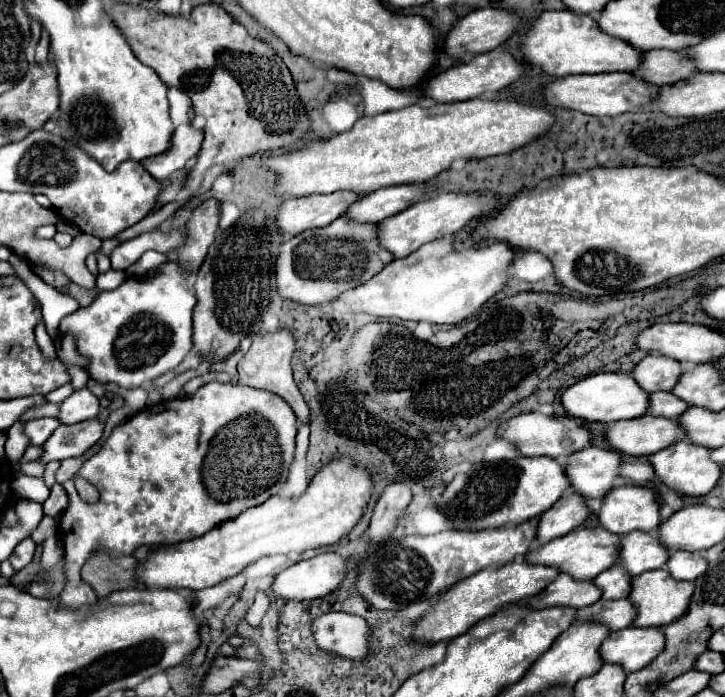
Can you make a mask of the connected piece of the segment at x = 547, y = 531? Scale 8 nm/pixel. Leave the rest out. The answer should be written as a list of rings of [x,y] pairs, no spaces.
[[[572,492],[570,496],[560,498],[546,514],[540,516],[538,524],[538,540],[540,544],[546,544],[554,538],[560,538],[574,528],[582,526],[590,516],[590,508],[586,504],[586,498],[582,498],[578,492]]]

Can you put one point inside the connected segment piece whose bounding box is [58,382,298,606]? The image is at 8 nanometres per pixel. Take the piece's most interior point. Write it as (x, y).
(172, 472)

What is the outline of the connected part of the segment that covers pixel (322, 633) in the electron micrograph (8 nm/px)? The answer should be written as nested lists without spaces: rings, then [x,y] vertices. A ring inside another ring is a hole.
[[[328,612],[314,620],[314,638],[318,648],[348,658],[364,658],[368,654],[370,628],[364,618],[346,612]]]

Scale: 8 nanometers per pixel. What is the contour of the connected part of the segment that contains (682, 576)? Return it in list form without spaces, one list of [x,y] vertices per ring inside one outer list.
[[[674,552],[666,568],[678,580],[696,580],[706,572],[708,562],[700,552]]]

